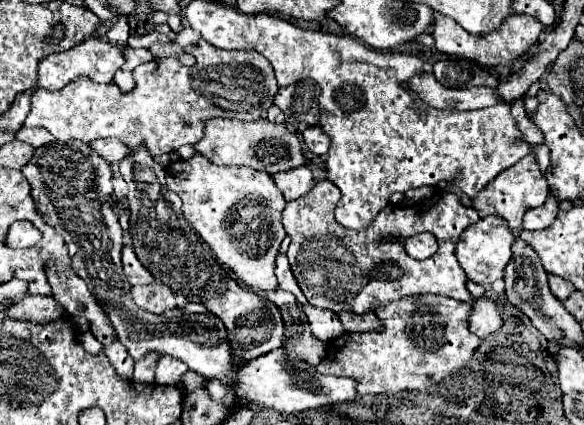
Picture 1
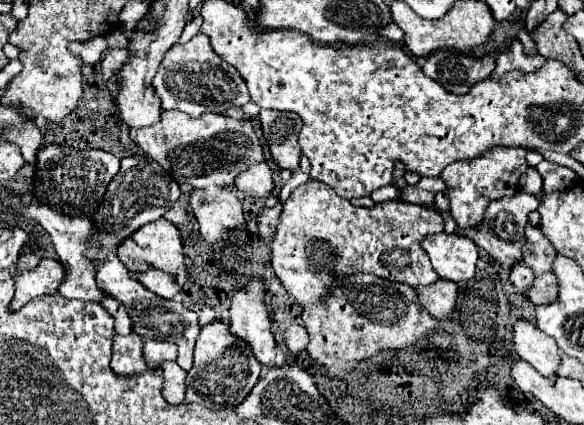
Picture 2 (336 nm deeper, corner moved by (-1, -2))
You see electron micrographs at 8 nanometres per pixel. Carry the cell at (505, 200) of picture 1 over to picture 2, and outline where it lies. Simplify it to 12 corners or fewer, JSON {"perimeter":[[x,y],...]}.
{"perimeter":[[494,148],[450,164],[450,212],[476,228],[492,200],[512,196],[528,164],[524,148]]}

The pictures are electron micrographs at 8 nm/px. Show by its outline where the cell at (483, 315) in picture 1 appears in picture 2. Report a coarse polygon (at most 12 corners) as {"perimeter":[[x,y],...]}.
{"perimeter":[[450,280],[416,288],[420,304],[438,320],[448,320],[460,288]]}

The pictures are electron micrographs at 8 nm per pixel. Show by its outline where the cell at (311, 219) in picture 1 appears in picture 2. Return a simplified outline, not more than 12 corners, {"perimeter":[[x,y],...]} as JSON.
{"perimeter":[[308,180],[284,204],[270,262],[302,306],[340,268],[414,288],[434,272],[426,206],[356,208]]}

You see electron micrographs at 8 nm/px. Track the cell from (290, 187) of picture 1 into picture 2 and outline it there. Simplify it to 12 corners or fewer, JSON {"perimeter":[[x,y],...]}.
{"perimeter":[[254,164],[238,176],[236,188],[252,198],[268,198],[274,170]]}

